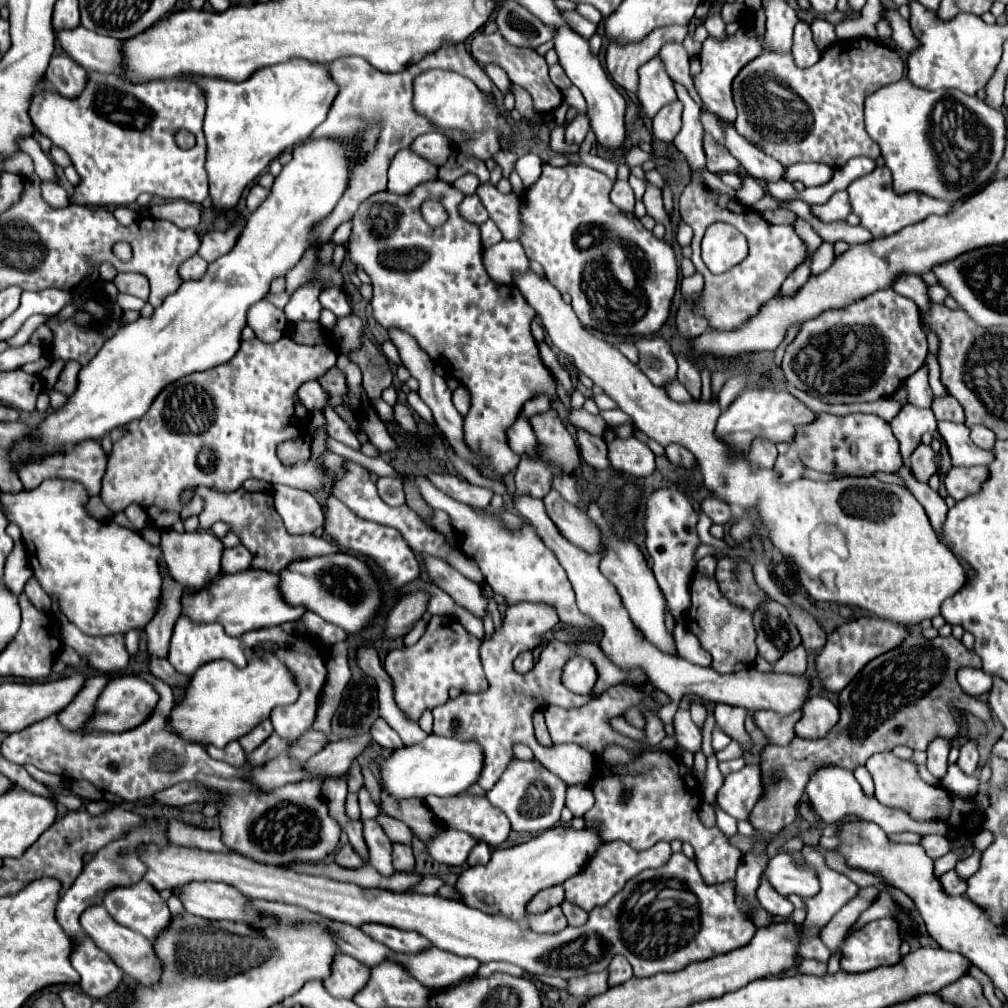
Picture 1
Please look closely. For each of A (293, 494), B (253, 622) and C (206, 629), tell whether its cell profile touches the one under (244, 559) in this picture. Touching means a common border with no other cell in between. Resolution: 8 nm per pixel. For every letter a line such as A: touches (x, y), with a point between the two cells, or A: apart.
A: apart
B: touches (236, 572)
C: apart

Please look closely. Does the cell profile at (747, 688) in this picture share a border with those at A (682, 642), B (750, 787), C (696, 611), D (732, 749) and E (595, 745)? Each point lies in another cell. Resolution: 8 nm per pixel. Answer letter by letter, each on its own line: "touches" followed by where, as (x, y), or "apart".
A: touches (693, 662)
B: apart
C: touches (730, 672)
D: apart
E: touches (659, 718)

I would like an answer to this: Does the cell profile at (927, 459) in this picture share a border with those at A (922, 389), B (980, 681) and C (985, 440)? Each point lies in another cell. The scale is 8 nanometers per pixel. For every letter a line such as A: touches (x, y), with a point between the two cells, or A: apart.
A: apart
B: apart
C: apart

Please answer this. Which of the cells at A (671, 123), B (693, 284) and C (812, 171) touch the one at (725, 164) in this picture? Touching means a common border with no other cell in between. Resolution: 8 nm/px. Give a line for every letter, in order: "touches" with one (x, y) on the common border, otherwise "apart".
A: apart
B: apart
C: apart

